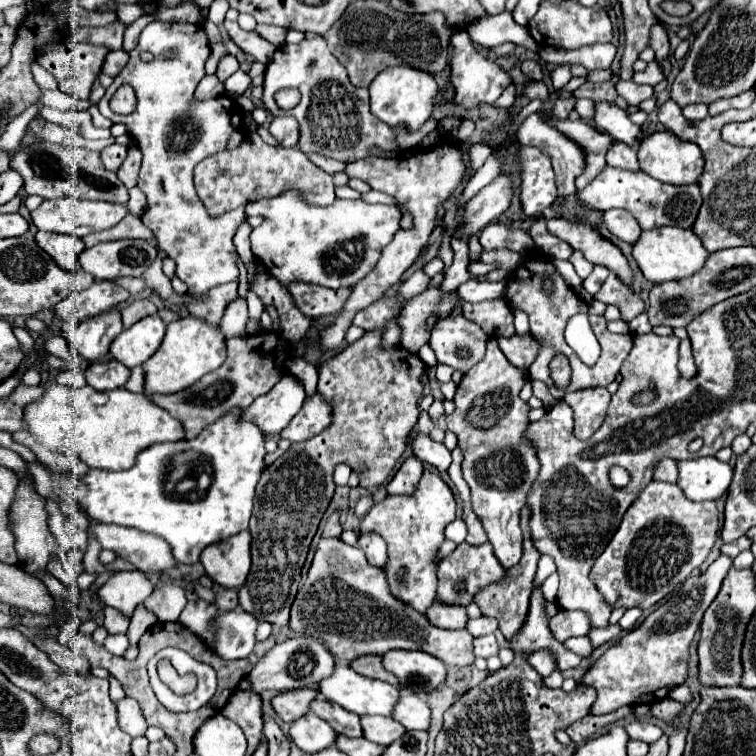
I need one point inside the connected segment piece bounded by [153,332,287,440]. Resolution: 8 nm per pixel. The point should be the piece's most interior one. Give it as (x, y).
(253, 366)

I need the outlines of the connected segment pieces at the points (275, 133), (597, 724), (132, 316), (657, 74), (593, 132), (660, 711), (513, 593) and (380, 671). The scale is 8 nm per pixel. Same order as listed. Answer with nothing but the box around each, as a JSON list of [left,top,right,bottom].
[[269,116,299,148],[565,706,633,745],[121,298,157,328],[633,62,667,86],[547,118,613,190],[651,698,683,722],[473,505,541,639],[351,656,399,688]]

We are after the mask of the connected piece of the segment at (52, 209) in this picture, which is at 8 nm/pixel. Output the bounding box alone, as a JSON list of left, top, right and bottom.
[31,198,127,236]

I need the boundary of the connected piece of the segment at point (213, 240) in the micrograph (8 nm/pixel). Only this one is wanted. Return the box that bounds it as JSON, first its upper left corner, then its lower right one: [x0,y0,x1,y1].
[99,22,245,294]

